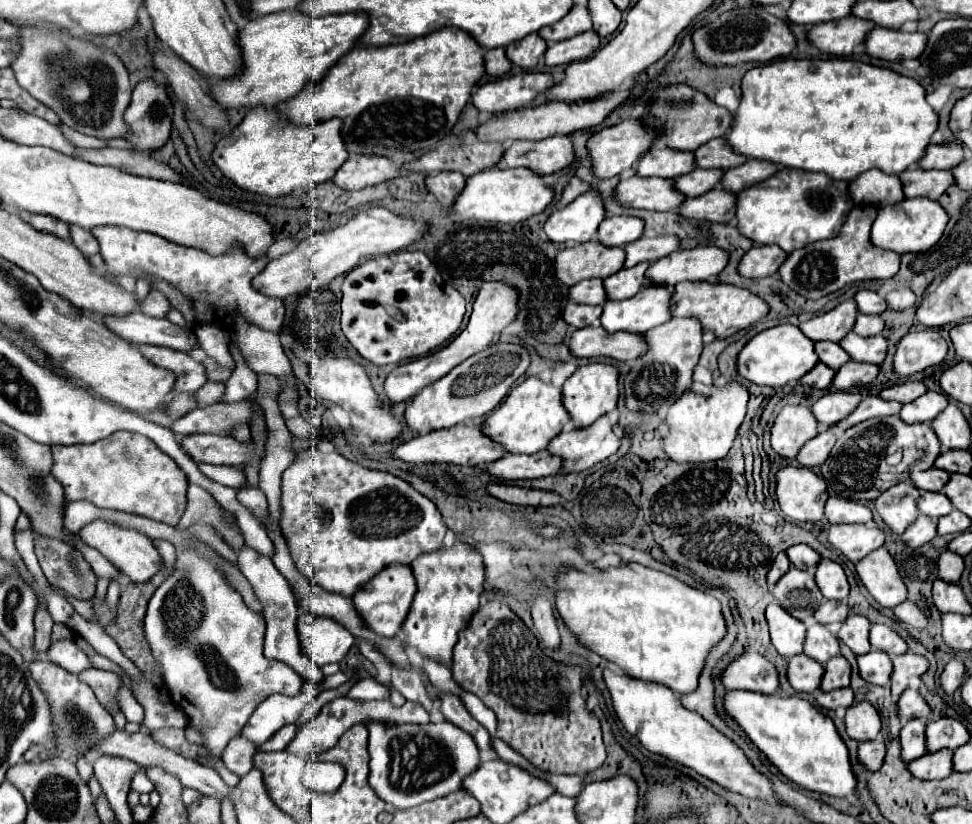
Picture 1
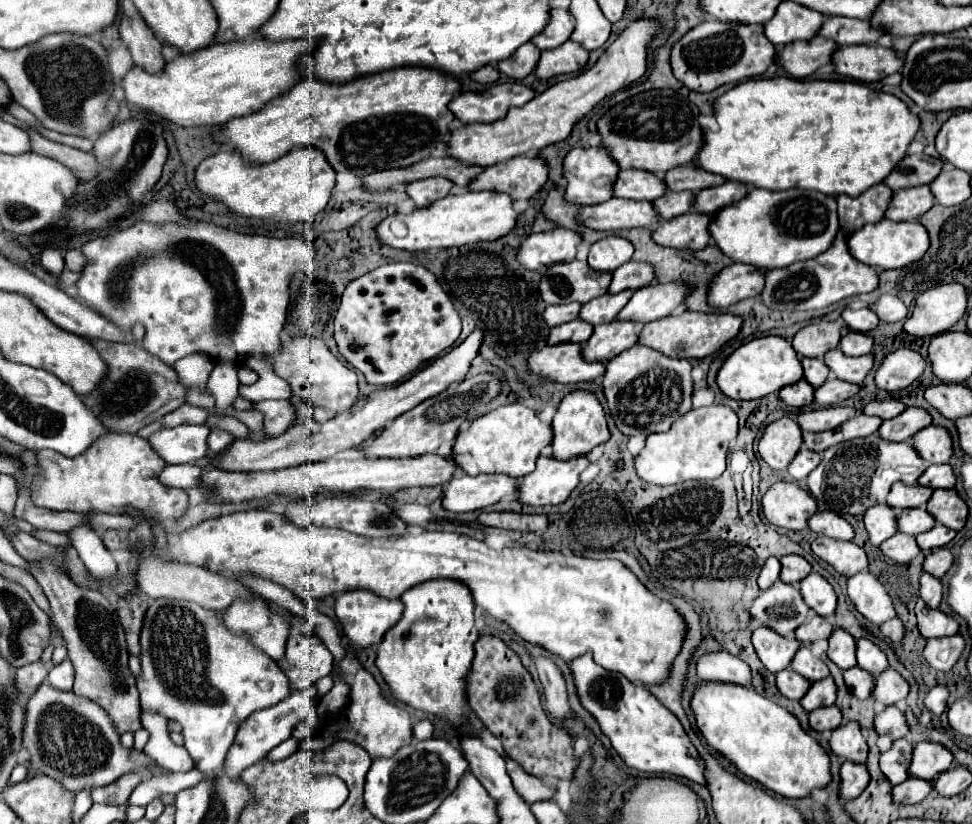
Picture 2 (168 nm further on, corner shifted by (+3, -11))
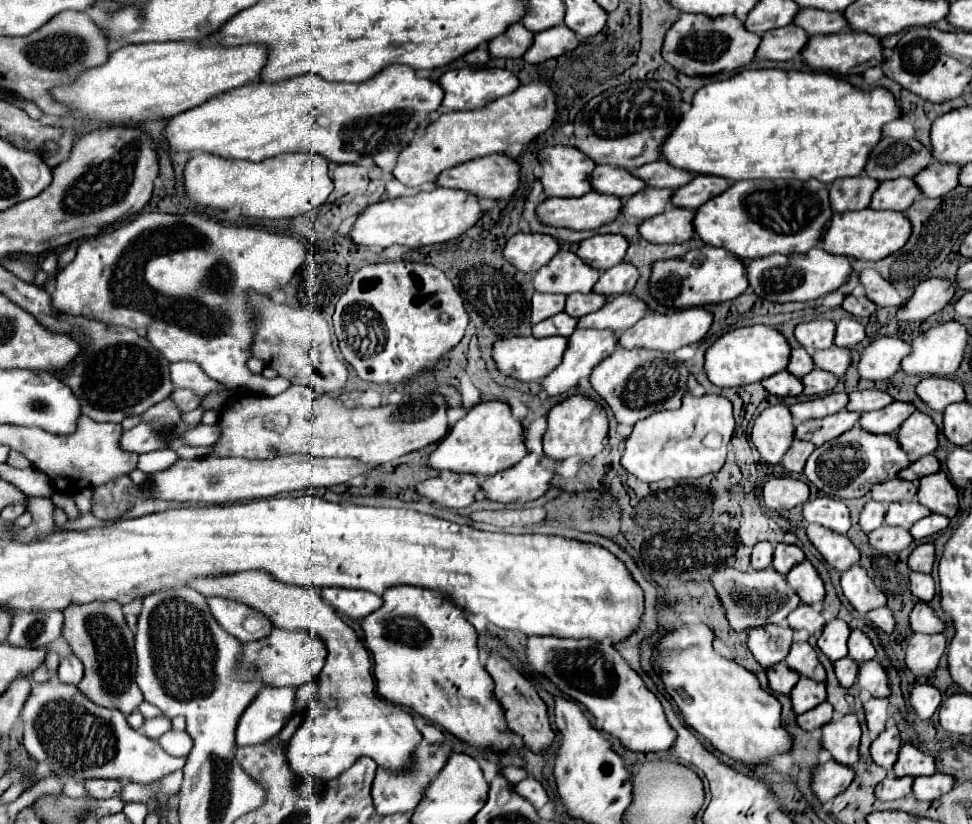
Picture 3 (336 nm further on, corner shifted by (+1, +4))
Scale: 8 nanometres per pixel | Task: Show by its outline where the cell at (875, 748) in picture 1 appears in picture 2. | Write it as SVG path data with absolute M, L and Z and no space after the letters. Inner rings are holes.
M843 762L839 768L839 776L841 776L839 800L845 800L845 802L857 798L869 782L869 774L867 774L867 768L863 764Z

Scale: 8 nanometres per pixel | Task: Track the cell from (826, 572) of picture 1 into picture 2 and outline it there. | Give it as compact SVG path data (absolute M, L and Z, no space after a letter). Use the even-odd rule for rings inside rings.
M811 572L807 578L799 582L799 586L801 586L801 596L811 610L815 610L823 618L833 616L837 608L837 596L831 584L823 576Z

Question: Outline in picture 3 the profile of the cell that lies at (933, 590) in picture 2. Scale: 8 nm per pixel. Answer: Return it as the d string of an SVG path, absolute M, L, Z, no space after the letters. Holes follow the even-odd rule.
M913 571L911 577L909 577L909 581L911 581L913 595L917 595L923 601L931 601L933 599L933 595L935 595L935 581L933 581L931 575L927 575L927 573L915 573Z

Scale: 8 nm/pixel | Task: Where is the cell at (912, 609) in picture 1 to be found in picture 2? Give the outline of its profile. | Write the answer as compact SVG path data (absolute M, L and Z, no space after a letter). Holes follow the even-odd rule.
M893 618L893 620L887 620L885 624L881 624L879 626L879 630L881 630L881 634L883 634L883 638L887 638L887 640L891 640L891 642L901 642L901 638L903 638L903 624L901 624L901 620L899 618Z

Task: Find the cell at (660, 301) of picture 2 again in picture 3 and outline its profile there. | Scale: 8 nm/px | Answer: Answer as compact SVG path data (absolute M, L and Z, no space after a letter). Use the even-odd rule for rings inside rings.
M625 293L625 295L617 295L611 301L607 301L599 311L581 317L577 327L613 329L621 333L629 329L631 325L635 325L635 321L639 321L647 313L649 313L649 305L643 299L631 293Z

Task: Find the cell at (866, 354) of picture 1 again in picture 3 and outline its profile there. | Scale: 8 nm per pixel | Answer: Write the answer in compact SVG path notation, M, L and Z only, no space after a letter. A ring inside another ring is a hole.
M833 345L829 349L813 353L813 361L815 361L815 367L831 371L837 377L843 377L851 365L851 349L843 349L843 347Z

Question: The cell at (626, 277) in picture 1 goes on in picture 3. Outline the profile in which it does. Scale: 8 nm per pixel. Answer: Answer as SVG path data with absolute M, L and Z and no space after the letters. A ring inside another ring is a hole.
M595 291L587 293L587 295L581 295L581 293L571 293L567 297L567 305L565 305L565 313L573 315L573 317L583 317L587 313L593 313L597 309L601 309L603 305L607 303L607 297L601 297L597 295Z

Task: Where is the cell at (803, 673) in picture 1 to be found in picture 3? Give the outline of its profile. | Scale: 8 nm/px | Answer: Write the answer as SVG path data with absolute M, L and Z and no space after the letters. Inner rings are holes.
M783 661L769 667L767 677L769 677L769 687L775 693L785 693L785 695L789 695L791 689L795 687L795 683L799 681L799 675L791 667L787 667Z

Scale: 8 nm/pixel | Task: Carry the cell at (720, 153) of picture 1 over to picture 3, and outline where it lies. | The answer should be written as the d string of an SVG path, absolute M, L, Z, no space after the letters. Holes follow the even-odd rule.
M659 159L649 165L643 165L641 169L635 169L633 175L641 177L649 187L679 189L679 187L687 185L697 173L689 173L687 169L677 169L673 165L667 165L667 161Z

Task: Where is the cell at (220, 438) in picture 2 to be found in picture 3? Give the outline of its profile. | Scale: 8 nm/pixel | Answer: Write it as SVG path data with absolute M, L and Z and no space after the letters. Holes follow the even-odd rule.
M197 425L195 429L189 429L183 439L187 445L215 445L219 441L219 427L207 427Z

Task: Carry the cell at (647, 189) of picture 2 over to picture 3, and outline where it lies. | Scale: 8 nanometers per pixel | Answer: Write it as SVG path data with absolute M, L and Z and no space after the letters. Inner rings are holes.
M597 165L591 177L591 185L599 193L617 195L621 199L631 197L633 193L639 193L645 189L645 181L635 177L633 173L613 167L613 165Z

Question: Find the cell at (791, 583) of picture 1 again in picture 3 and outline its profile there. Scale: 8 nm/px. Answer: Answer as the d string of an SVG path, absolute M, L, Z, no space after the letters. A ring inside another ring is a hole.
M773 567L753 573L743 573L737 569L721 569L711 577L711 583L717 589L719 597L723 599L729 625L735 631L749 631L749 627L759 627L769 623L783 625L787 615L801 605L801 599L789 587L785 575L773 573Z

